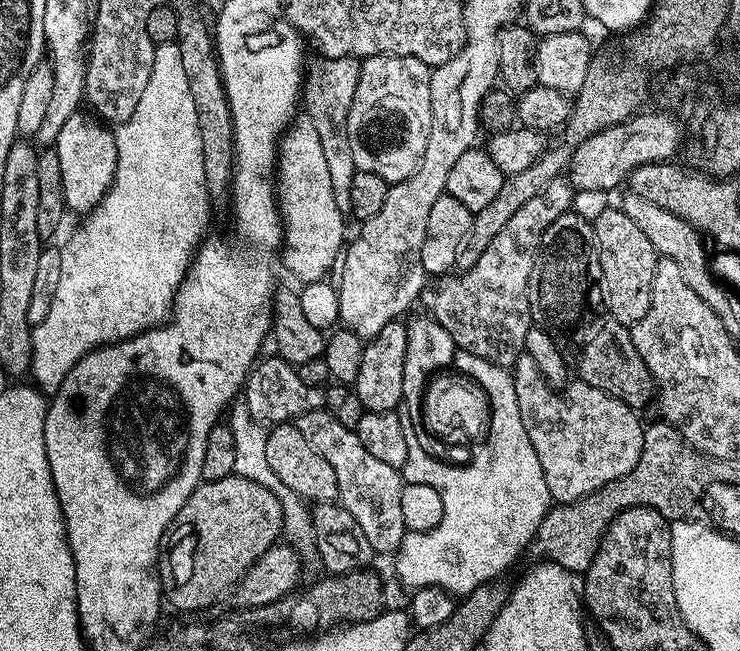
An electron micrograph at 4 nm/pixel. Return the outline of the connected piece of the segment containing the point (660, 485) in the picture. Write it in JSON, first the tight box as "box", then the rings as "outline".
{"box":[534,422,721,574],"outline":[[[663,422],[655,423],[649,423],[644,429],[642,454],[634,470],[614,482],[606,482],[606,486],[580,500],[549,507],[534,541],[534,548],[544,555],[541,557],[573,574],[587,572],[605,530],[612,525],[614,518],[618,518],[618,514],[631,508],[653,508],[658,510],[658,514],[667,516],[669,521],[705,519],[702,498],[707,487],[721,481],[721,465],[696,448],[687,447],[686,454],[680,453],[682,441],[678,430]]]}

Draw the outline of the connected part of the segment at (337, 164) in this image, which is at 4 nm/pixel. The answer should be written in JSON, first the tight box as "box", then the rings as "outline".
{"box":[302,56,361,213],"outline":[[[355,56],[346,58],[334,58],[324,60],[317,72],[309,71],[306,83],[302,89],[302,108],[314,122],[314,131],[318,133],[318,139],[322,145],[322,151],[326,158],[326,167],[330,173],[330,187],[334,189],[334,202],[340,213],[351,213],[350,185],[354,183],[354,174],[358,169],[354,166],[354,150],[350,150],[350,138],[348,137],[348,119],[350,118],[350,105],[354,102],[354,90],[358,90],[358,78],[360,77],[361,61]]]}

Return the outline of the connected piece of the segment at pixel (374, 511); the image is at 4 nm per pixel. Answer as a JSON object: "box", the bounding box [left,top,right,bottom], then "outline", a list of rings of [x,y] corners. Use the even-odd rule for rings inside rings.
{"box":[294,411,406,553],"outline":[[[328,411],[308,412],[305,416],[296,417],[294,423],[306,442],[310,442],[310,446],[326,458],[330,470],[334,470],[334,478],[338,482],[338,503],[350,510],[354,522],[362,526],[362,534],[366,534],[370,546],[377,553],[395,553],[406,531],[401,511],[405,483],[398,469],[374,458],[374,454],[362,446],[356,431],[346,429]]]}

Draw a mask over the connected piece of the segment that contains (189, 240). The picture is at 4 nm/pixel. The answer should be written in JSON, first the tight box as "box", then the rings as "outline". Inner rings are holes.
{"box":[30,43,214,394],"outline":[[[179,43],[156,45],[154,54],[154,70],[150,70],[150,82],[146,82],[146,90],[142,90],[142,99],[138,106],[134,106],[134,114],[129,120],[123,121],[115,129],[116,137],[116,173],[112,185],[108,187],[107,194],[100,199],[99,204],[87,213],[84,225],[62,244],[62,271],[58,277],[58,286],[54,286],[54,302],[50,302],[50,314],[42,318],[42,322],[34,325],[32,330],[32,367],[30,376],[33,376],[35,387],[45,394],[54,394],[62,386],[66,374],[86,354],[95,348],[103,348],[105,344],[116,344],[120,340],[130,340],[150,328],[159,328],[169,319],[172,303],[176,291],[188,273],[192,258],[196,255],[197,248],[205,239],[204,227],[208,224],[208,215],[214,211],[214,205],[208,198],[206,190],[206,166],[202,160],[202,134],[198,132],[198,114],[194,111],[194,98],[190,95],[190,86],[186,79],[186,69],[182,67],[182,50]]]}

